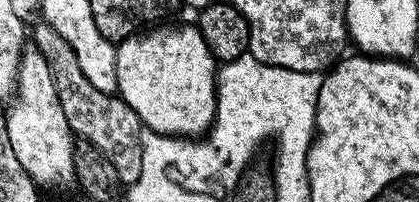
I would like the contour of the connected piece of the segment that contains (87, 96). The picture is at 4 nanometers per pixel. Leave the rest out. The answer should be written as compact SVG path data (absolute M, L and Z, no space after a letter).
M39 21L38 27L32 30L32 42L39 52L52 64L56 80L56 96L60 96L60 104L64 108L64 116L68 120L71 131L78 138L91 142L95 148L116 168L119 183L129 184L140 180L142 171L142 142L144 127L142 121L132 112L132 108L117 93L105 94L92 84L88 84L88 76L80 72L76 54L62 36L47 22Z

